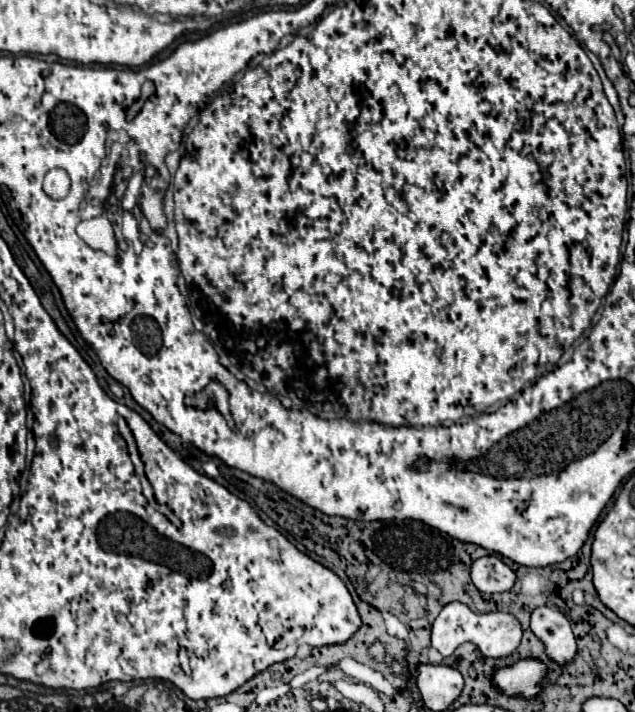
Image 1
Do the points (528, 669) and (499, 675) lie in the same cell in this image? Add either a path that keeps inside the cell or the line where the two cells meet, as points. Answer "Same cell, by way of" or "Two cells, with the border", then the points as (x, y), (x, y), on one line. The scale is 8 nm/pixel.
Same cell, by way of (513, 675)

